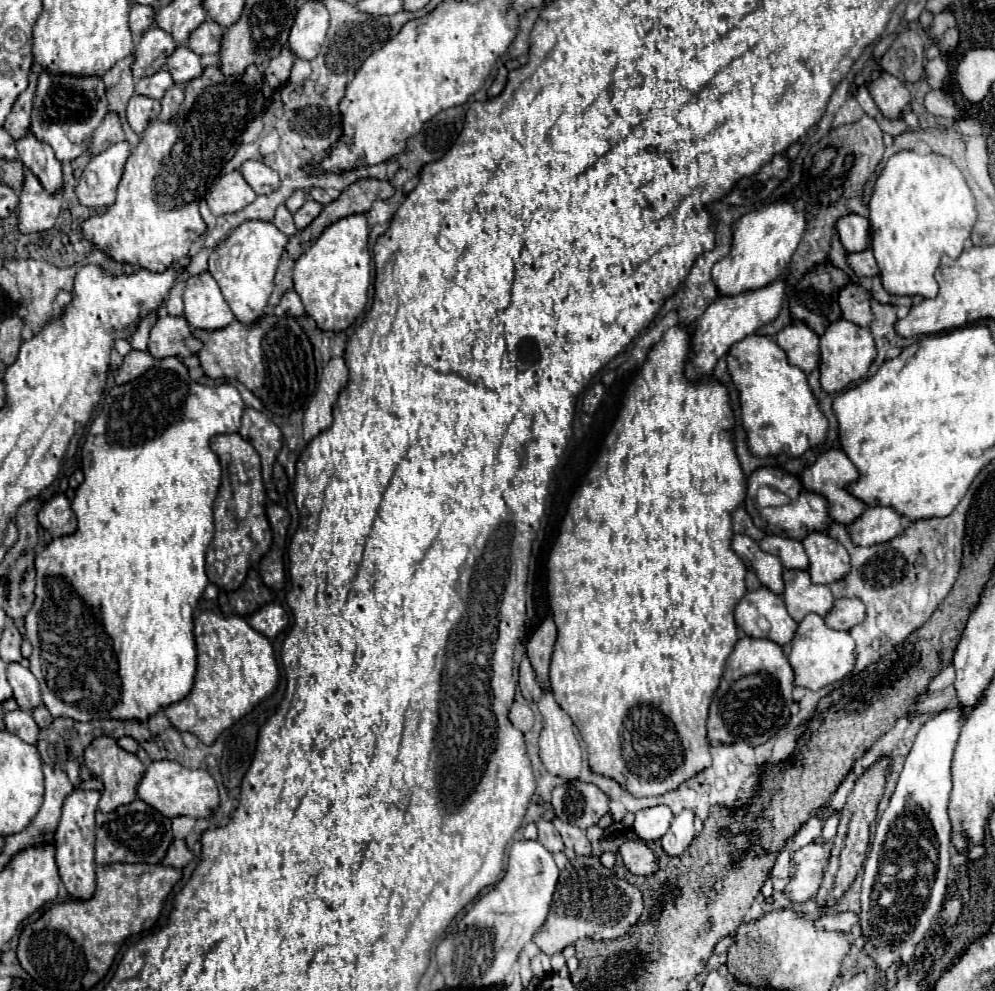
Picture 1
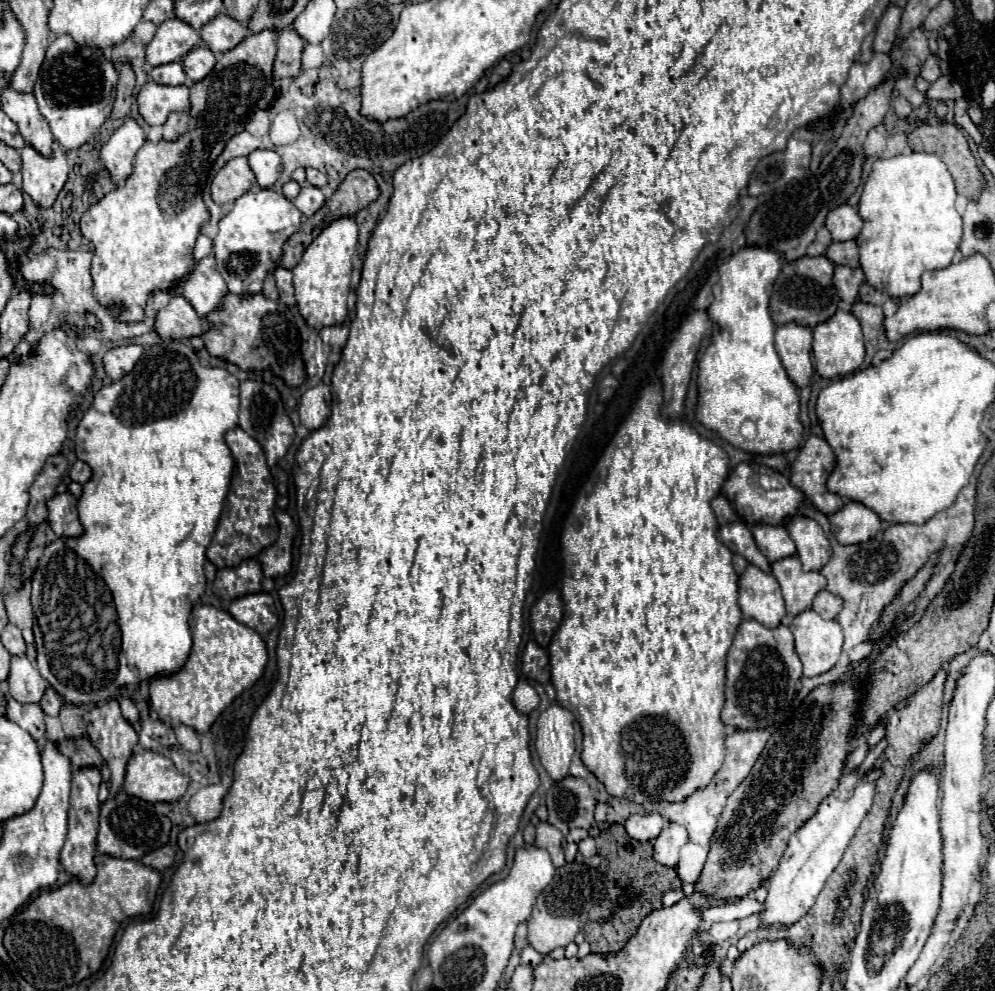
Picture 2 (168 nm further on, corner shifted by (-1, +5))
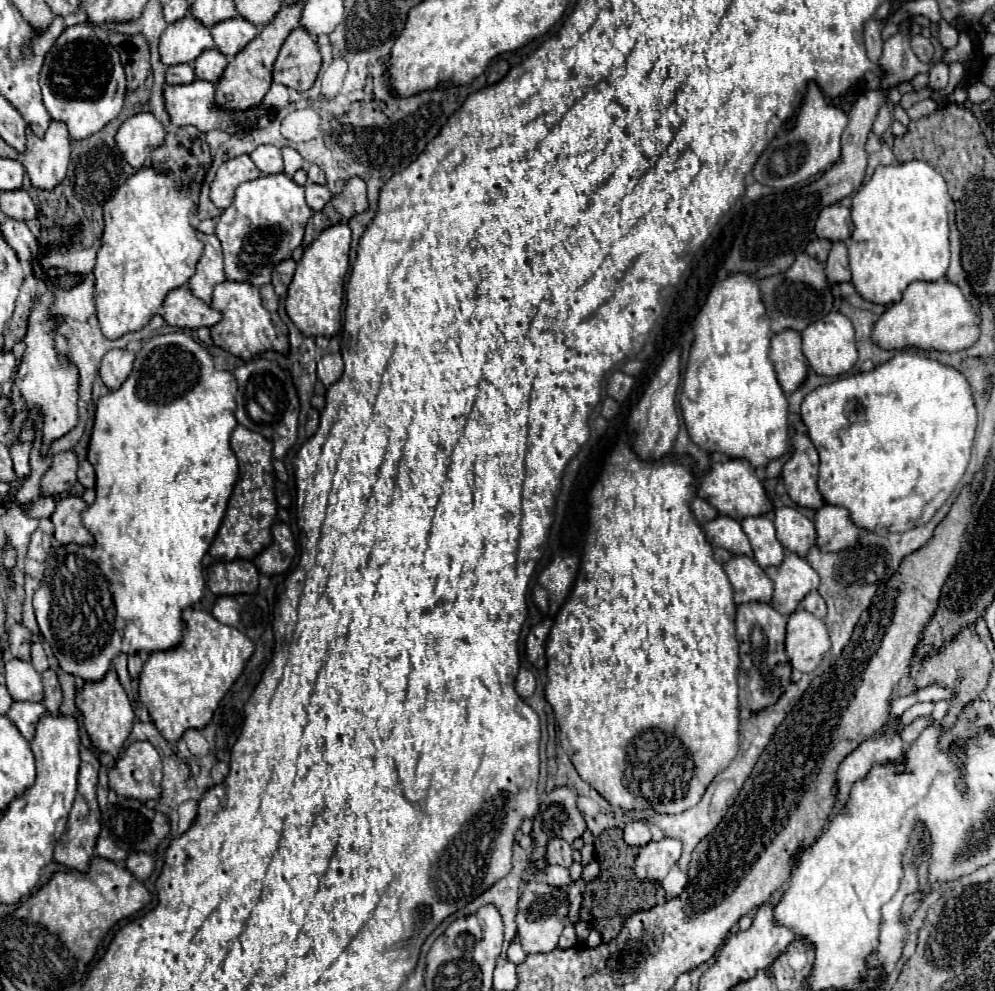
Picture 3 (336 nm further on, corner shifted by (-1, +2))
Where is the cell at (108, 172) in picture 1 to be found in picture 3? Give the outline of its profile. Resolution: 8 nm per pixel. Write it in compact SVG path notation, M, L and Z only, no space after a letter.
M142 112L128 118L120 126L120 132L116 134L116 142L122 156L136 170L140 170L148 162L152 150L164 144L164 138L166 138L164 124L150 112Z

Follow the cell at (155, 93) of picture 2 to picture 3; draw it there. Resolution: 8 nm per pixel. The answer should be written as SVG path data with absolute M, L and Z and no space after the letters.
M194 80L190 84L164 88L166 110L170 114L172 124L176 124L176 126L190 124L190 126L196 126L200 132L222 130L222 132L246 132L248 134L252 130L252 126L258 122L260 106L254 106L248 110L228 110L228 108L222 108L214 102L214 92L216 92L216 84L206 82L206 80Z

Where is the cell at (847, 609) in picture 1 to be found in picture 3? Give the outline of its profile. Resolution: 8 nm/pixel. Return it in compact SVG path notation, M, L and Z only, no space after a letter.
M810 592L808 596L804 596L804 600L800 604L804 610L808 610L810 614L814 614L820 620L826 616L826 602L818 592Z

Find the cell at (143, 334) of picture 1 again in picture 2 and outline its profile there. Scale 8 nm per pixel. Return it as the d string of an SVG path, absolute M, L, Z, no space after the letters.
M200 235L198 241L196 241L196 247L194 247L194 265L196 265L200 259L208 257L208 255L212 255L212 239Z

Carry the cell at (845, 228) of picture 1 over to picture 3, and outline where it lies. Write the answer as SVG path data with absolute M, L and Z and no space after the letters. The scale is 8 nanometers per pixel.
M840 204L826 206L816 220L814 232L818 238L826 238L832 242L848 240L848 236L852 234L850 210L846 206L840 206Z

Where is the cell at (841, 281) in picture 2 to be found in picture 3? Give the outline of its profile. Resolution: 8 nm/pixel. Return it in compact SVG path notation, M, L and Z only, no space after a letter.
M832 242L828 260L826 260L826 278L830 284L848 282L850 268L848 268L848 250L844 242Z

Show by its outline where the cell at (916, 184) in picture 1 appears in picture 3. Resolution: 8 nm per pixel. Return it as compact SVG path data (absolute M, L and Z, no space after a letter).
M912 160L906 164L892 164L892 166L878 166L872 178L856 192L852 200L852 222L854 230L848 240L848 254L850 254L850 272L852 284L856 292L874 304L894 304L900 300L904 288L910 282L924 280L934 282L946 276L950 264L950 232L949 216L955 215L955 204L948 196L944 178L926 162Z

